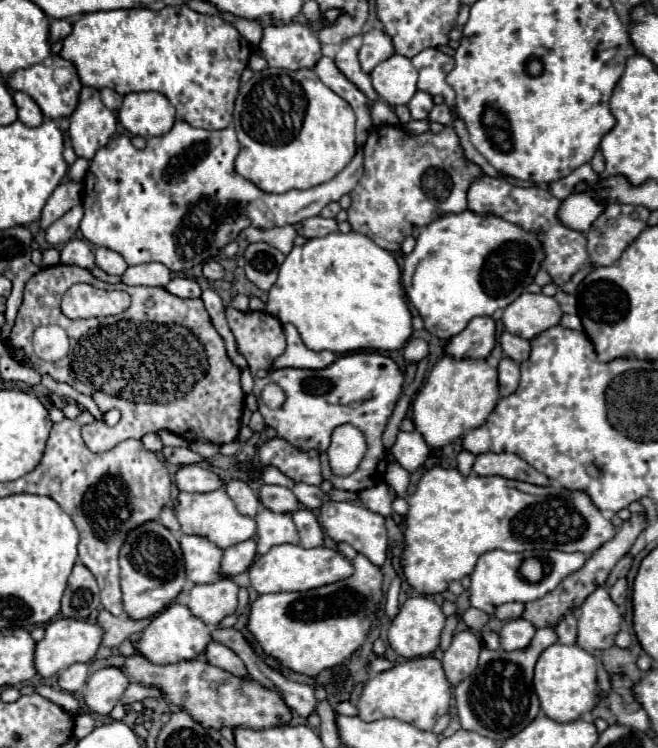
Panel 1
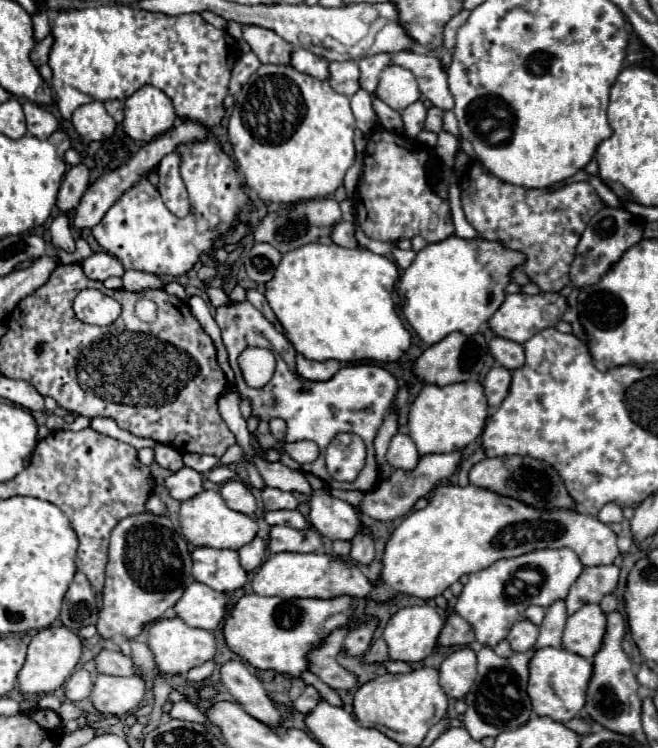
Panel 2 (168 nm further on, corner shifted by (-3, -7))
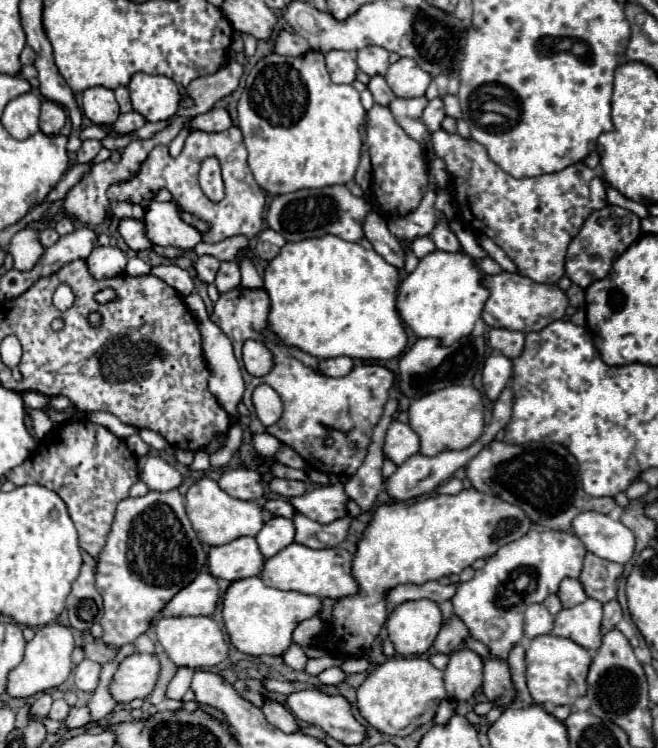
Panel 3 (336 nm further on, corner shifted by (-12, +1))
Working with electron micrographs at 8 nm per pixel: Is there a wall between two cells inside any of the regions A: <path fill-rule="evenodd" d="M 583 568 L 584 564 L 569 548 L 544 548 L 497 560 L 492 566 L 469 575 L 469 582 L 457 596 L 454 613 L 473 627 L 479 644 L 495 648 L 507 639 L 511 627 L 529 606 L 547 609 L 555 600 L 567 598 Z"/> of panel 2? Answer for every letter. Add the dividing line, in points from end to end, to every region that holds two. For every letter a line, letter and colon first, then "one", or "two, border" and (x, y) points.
A: one

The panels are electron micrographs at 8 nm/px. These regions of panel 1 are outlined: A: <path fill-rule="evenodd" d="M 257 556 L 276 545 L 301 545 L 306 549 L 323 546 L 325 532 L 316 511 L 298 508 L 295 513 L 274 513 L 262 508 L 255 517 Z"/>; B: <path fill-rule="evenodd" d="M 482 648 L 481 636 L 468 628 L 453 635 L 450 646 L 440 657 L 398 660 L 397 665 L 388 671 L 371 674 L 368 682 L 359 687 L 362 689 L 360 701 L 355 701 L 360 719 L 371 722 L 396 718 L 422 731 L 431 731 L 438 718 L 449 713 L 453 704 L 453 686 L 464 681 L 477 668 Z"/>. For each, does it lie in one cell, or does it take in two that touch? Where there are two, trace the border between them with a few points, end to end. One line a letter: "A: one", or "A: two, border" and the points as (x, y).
A: two, border (291, 514), (297, 529), (299, 543)
B: two, border (440, 657), (444, 674), (453, 685)

